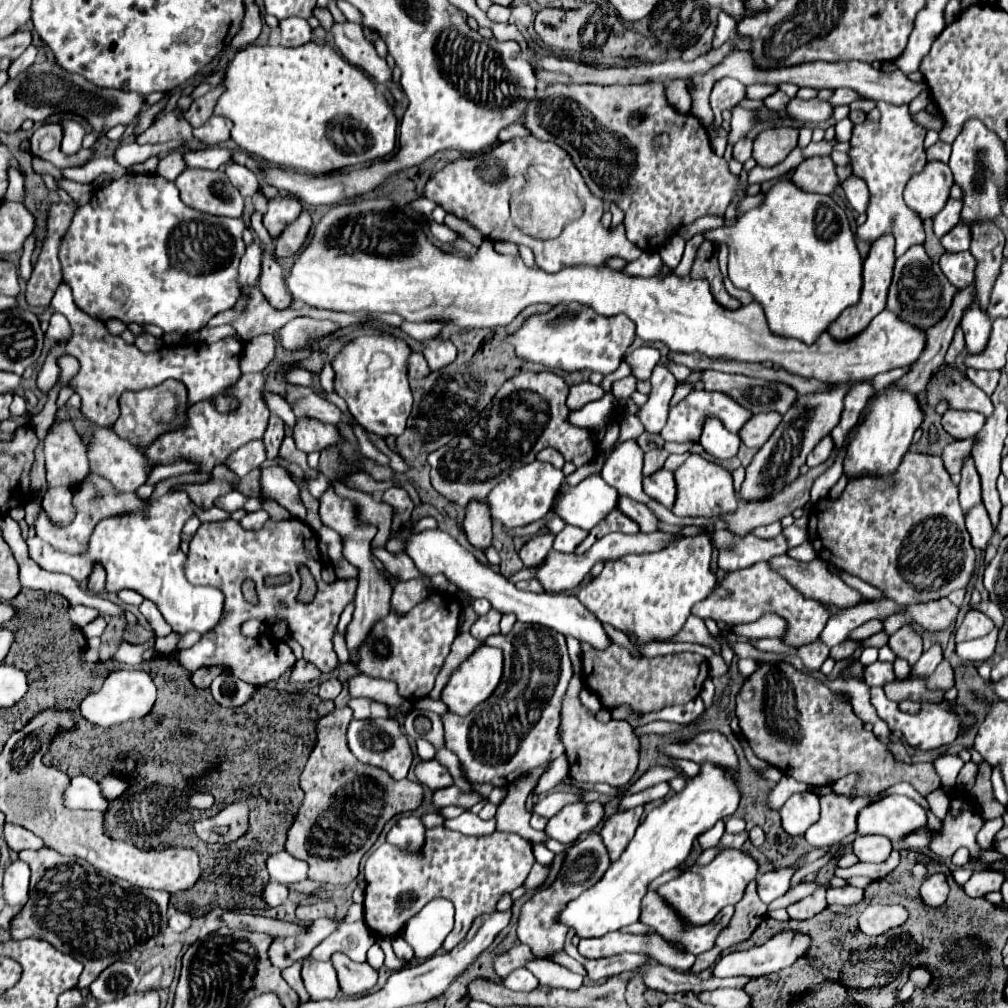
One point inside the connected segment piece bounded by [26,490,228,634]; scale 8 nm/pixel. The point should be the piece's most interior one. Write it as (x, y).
(140, 551)

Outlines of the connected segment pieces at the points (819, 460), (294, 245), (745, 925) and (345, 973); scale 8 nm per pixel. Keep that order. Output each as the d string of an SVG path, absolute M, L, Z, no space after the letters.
M824 436L824 438L818 442L818 446L816 446L816 448L810 452L810 456L808 456L806 464L808 464L810 468L824 464L824 462L830 458L830 454L832 454L832 448L834 448L834 442L832 442L832 438L830 438L830 436Z
M302 210L300 218L296 218L294 222L290 222L286 226L286 230L284 230L286 234L276 238L276 256L284 258L284 256L298 254L298 250L302 250L302 246L306 244L310 226L312 226L312 218L310 218L308 210Z
M750 882L750 886L746 888L746 894L742 898L742 902L736 904L736 912L732 916L730 926L718 936L718 942L714 944L712 950L708 950L706 954L700 954L696 964L692 966L694 974L700 974L702 970L710 968L716 964L716 960L720 958L722 950L746 940L752 936L752 932L758 928L758 924L766 918L766 904L758 898L756 894L756 882Z
M334 952L332 964L338 972L338 984L340 984L340 990L344 996L356 996L356 994L368 992L376 986L378 972L368 962L364 962L364 964L350 962L350 958L346 958L346 954Z

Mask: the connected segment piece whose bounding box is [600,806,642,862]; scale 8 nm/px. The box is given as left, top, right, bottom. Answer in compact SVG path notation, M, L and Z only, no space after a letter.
M642 806L638 808L632 808L632 810L624 810L624 812L618 812L614 816L610 816L606 822L604 822L604 828L600 832L602 836L602 842L608 850L608 856L610 860L618 860L622 850L628 846L628 842L632 840L636 828L638 828L638 822L640 822L640 816L642 816Z

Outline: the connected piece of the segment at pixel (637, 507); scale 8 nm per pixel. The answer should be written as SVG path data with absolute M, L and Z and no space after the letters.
M618 496L618 510L626 514L630 520L634 520L640 526L640 532L654 532L658 526L658 520L654 518L654 514L644 504L628 496Z

